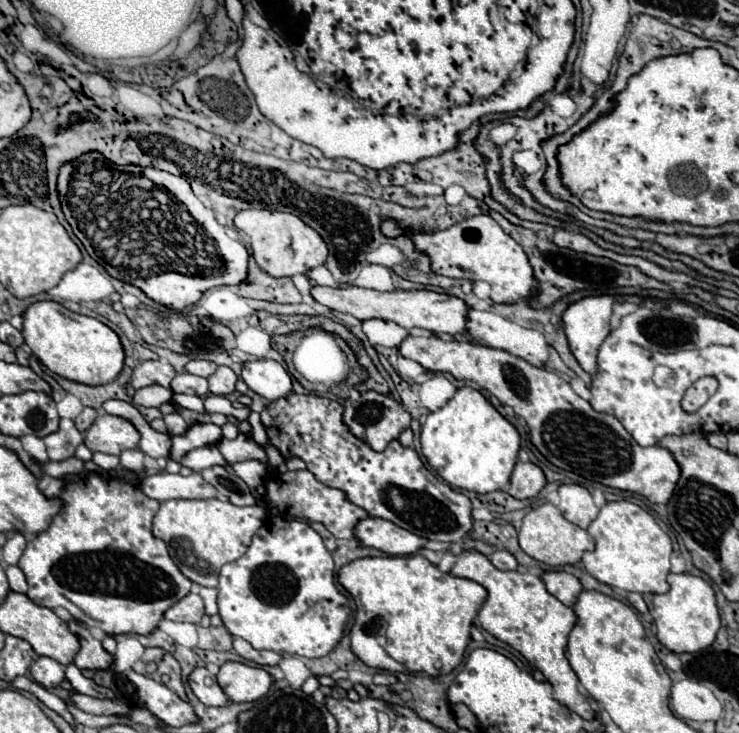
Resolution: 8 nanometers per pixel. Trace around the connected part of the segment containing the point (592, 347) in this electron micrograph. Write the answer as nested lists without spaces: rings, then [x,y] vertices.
[[[588,296],[570,304],[562,316],[572,354],[590,376],[596,376],[598,372],[596,356],[600,344],[610,334],[614,302],[614,296]]]

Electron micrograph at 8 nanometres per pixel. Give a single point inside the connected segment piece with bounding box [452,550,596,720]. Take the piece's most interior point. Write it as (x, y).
(520, 611)

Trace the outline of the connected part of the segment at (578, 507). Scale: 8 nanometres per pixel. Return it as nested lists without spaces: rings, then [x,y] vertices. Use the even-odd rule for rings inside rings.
[[[564,484],[558,488],[560,512],[564,518],[580,528],[586,528],[598,514],[598,506],[592,502],[590,492],[578,484]]]

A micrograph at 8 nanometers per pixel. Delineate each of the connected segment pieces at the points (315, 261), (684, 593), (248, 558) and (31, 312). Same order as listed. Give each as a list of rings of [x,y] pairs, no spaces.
[[[271,208],[242,210],[234,218],[234,226],[250,236],[250,248],[256,264],[270,276],[296,276],[304,274],[316,266],[322,266],[328,256],[328,248],[320,234],[306,226],[294,214],[286,214]]]
[[[668,574],[670,590],[666,594],[642,594],[656,626],[656,638],[670,652],[698,652],[708,648],[720,628],[720,616],[716,608],[716,596],[712,586],[690,574]]]
[[[272,516],[254,534],[246,554],[222,566],[218,574],[218,614],[232,636],[244,638],[256,650],[322,658],[342,640],[352,610],[348,598],[336,586],[334,560],[320,534],[306,522],[290,520],[286,516]]]
[[[48,300],[48,302],[36,302],[36,304],[28,306],[28,310],[24,312],[22,336],[24,336],[26,344],[30,346],[32,354],[38,356],[50,372],[54,372],[62,378],[68,378],[72,382],[80,382],[86,386],[102,386],[102,384],[114,382],[124,366],[124,350],[122,350],[122,344],[118,342],[118,334],[112,328],[108,328],[106,324],[102,324],[96,318],[74,314],[58,302]]]

